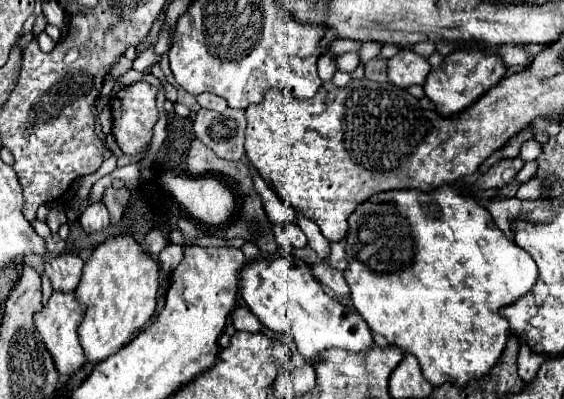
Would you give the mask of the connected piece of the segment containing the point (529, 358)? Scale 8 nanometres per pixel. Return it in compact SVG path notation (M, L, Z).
M520 345L518 353L518 375L524 383L532 381L540 369L540 365L546 361L546 357L540 357L540 353L532 353L528 345Z

